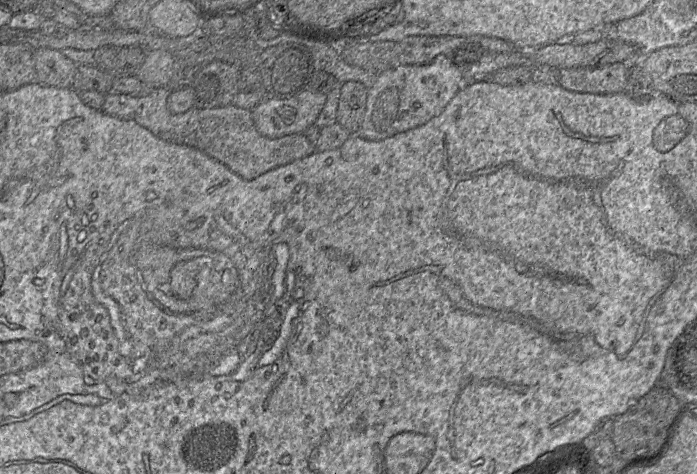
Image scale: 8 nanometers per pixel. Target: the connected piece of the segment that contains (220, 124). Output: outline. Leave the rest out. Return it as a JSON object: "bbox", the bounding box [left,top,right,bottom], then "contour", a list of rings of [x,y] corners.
{"bbox":[101,87,316,180],"contour":[[[168,87],[147,90],[139,96],[109,92],[105,94],[101,111],[120,119],[133,120],[164,141],[197,148],[246,180],[252,180],[273,168],[289,164],[316,151],[316,146],[303,133],[275,139],[261,135],[255,128],[251,110],[232,104],[215,108],[193,106],[184,113],[174,114],[167,107],[169,93]]]}

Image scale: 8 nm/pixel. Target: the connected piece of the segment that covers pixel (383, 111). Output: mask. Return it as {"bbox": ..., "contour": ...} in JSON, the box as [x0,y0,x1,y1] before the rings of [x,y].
{"bbox":[357,54,462,141],"contour":[[[439,54],[428,64],[388,69],[367,91],[365,114],[357,134],[378,141],[421,126],[440,115],[462,86],[462,71],[451,55]]]}

